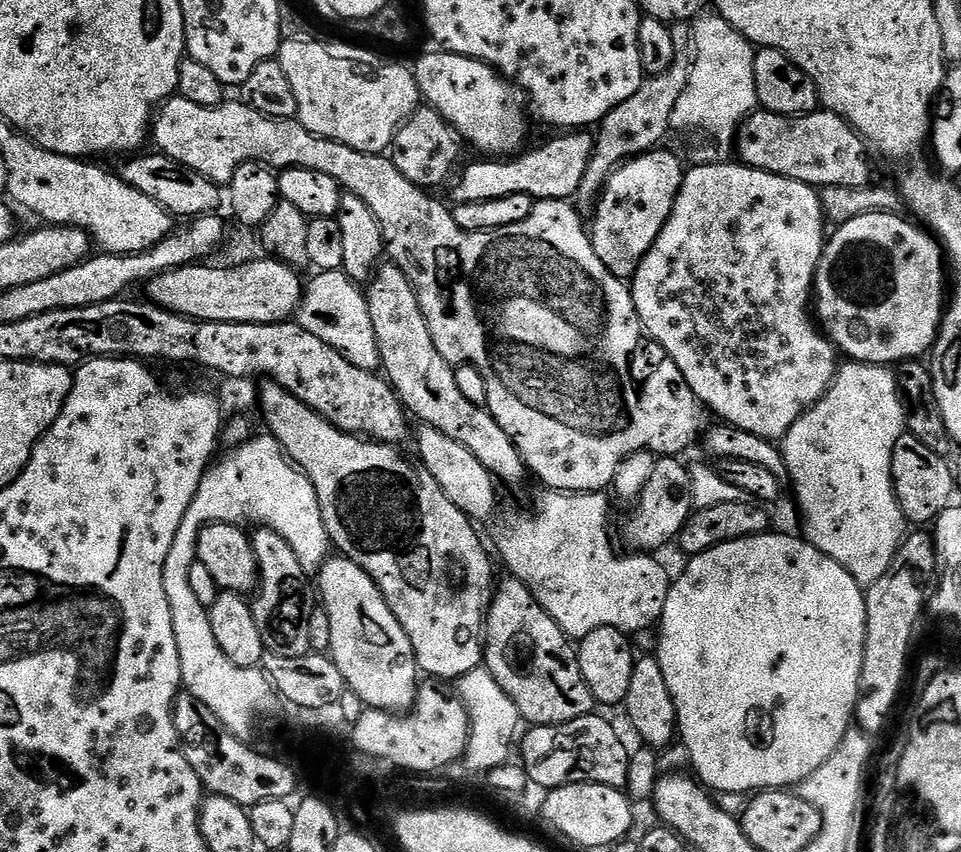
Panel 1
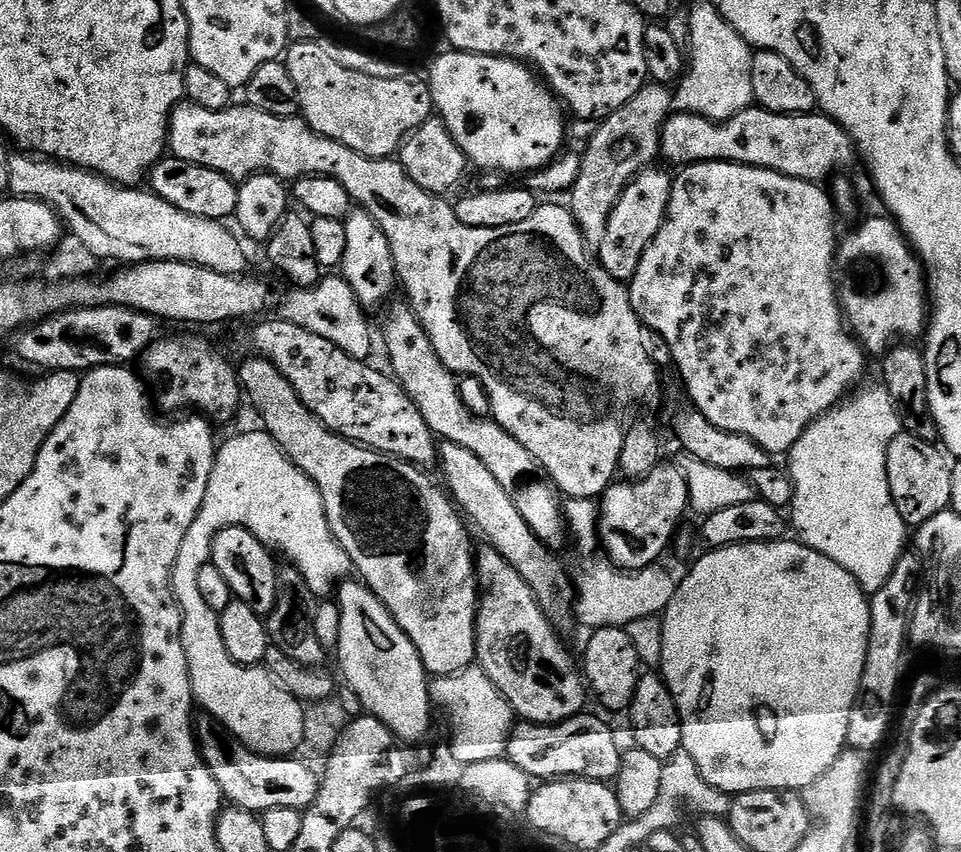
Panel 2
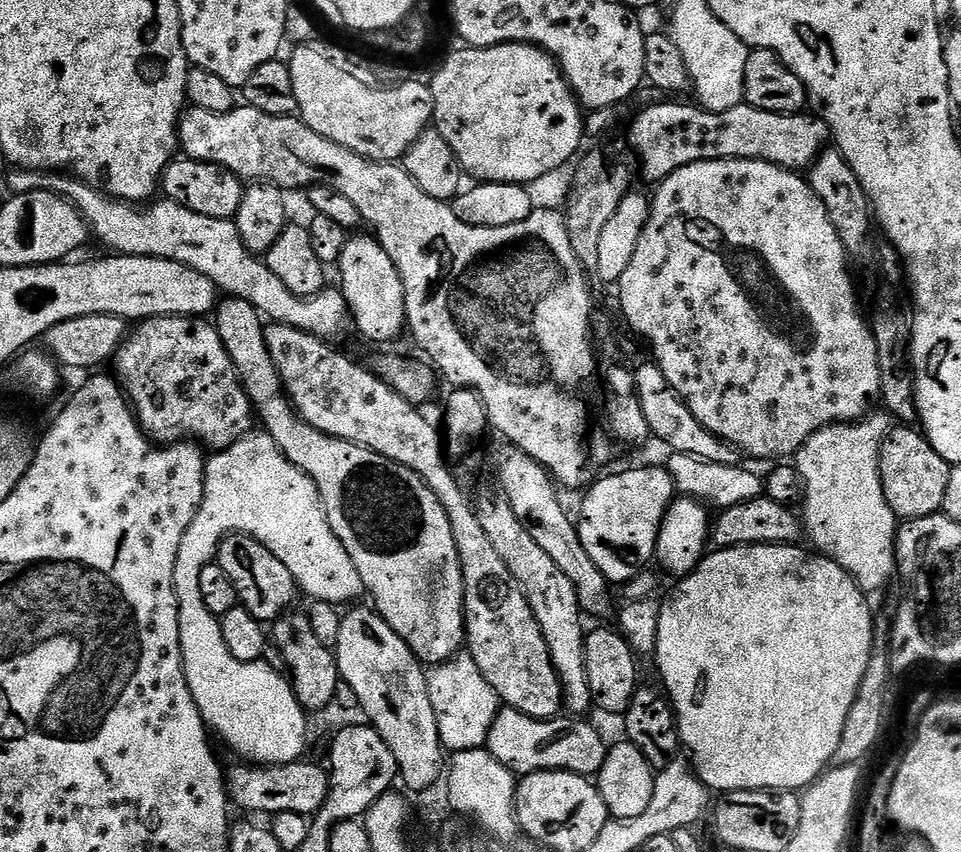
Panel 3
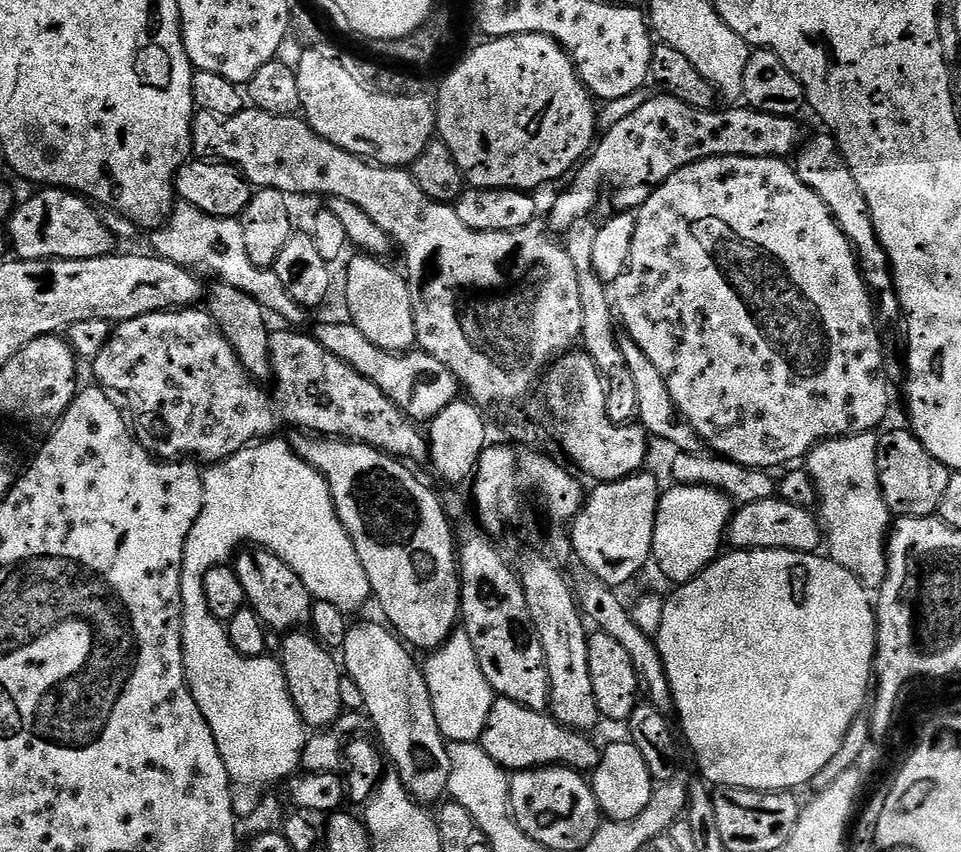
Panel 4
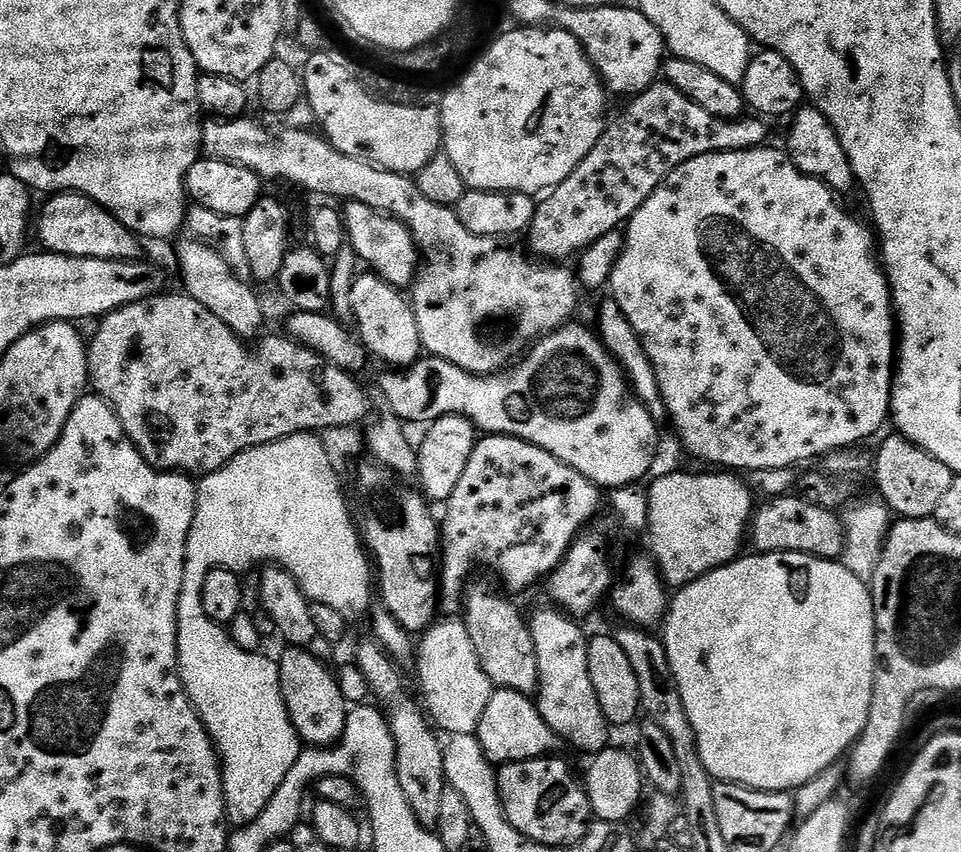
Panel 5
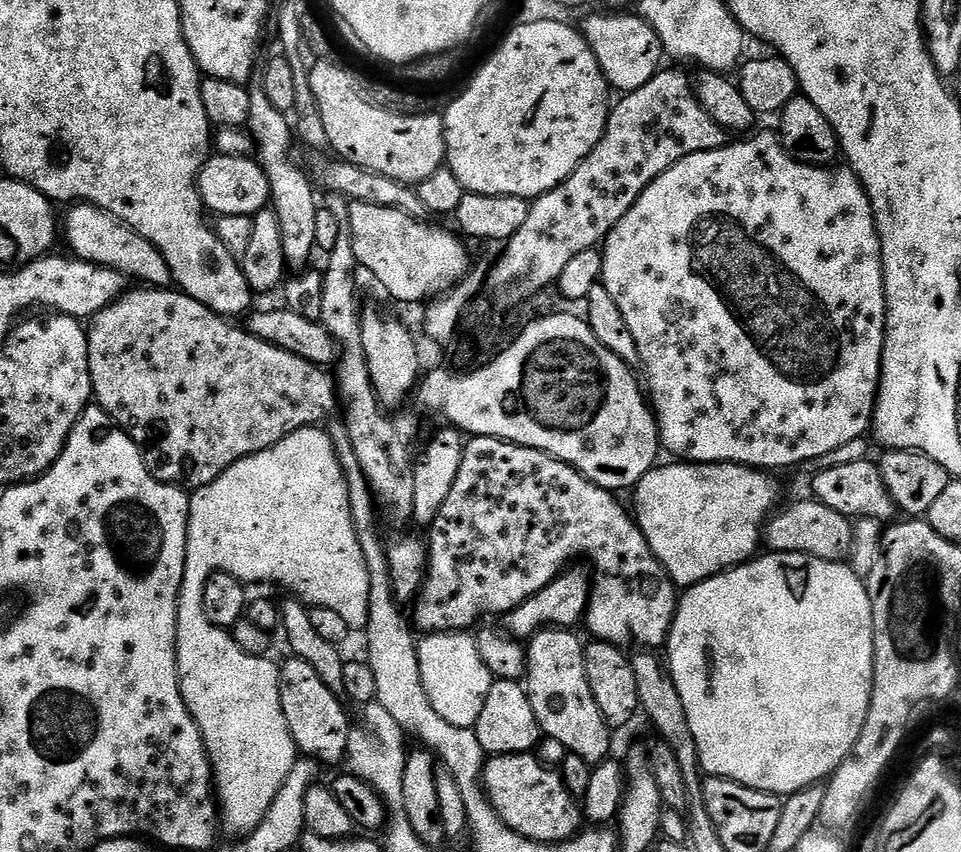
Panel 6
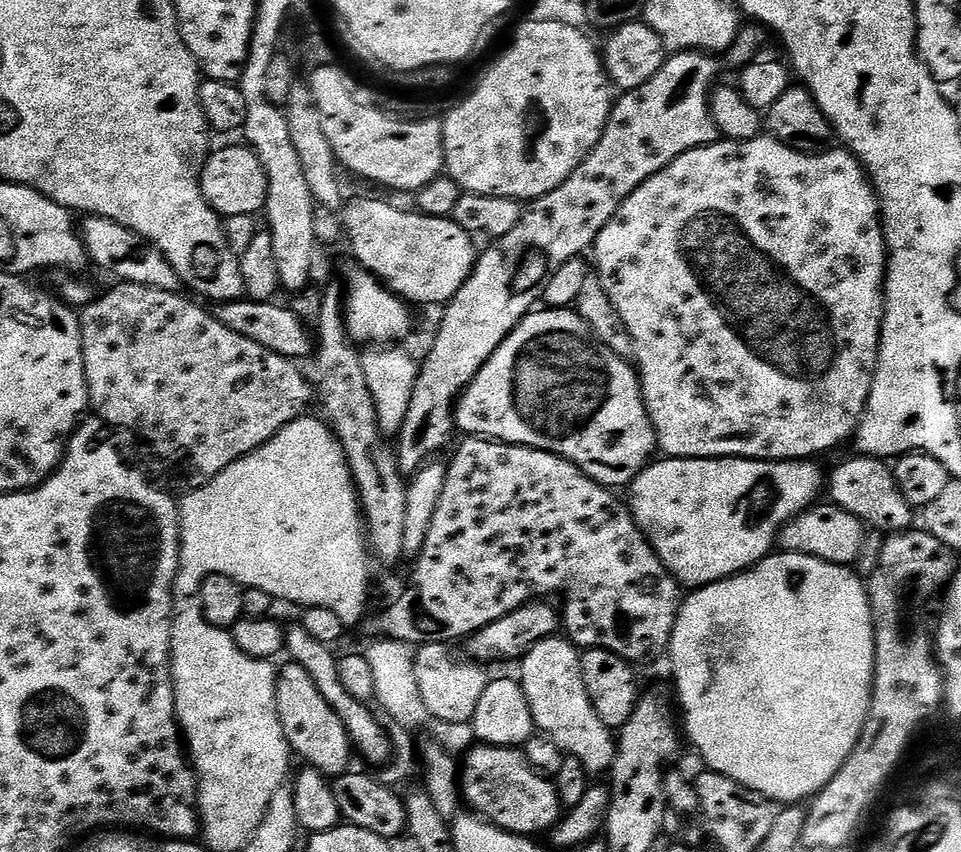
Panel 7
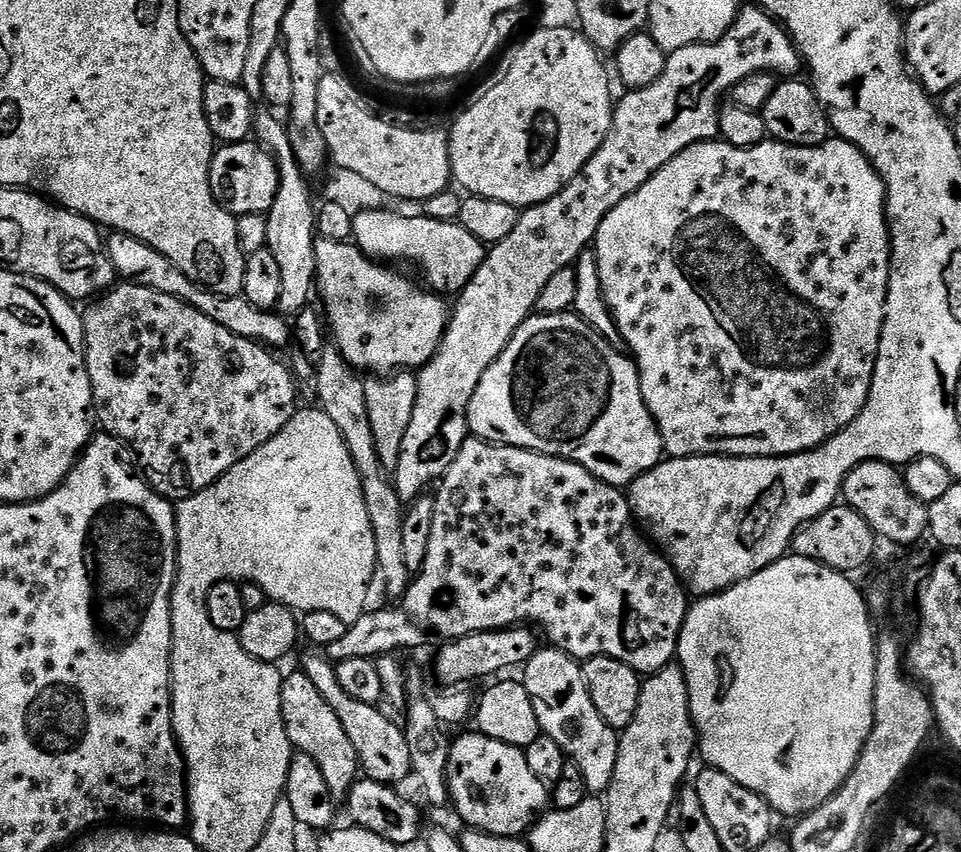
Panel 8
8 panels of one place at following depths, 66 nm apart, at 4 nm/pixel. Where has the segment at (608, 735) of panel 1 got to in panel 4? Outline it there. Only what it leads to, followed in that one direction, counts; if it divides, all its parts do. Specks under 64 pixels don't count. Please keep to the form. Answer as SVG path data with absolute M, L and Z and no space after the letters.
M496 698L478 743L486 750L486 754L490 754L490 758L497 760L505 770L563 766L575 768L581 774L588 774L598 766L601 754L598 744L596 748L590 737L591 735L577 732L575 728L560 724L551 714L535 712L518 706L518 702Z

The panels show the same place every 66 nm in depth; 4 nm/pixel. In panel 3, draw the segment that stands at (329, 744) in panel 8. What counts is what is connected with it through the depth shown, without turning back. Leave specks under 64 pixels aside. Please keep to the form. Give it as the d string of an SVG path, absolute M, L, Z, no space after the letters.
M296 611L285 612L279 620L271 625L270 640L282 652L284 667L290 677L298 702L309 713L314 713L335 701L336 691L342 683L340 667L336 661L335 651L322 646L322 642L318 642L318 637L314 635L314 629L310 627L307 611Z

